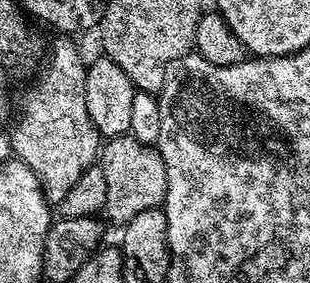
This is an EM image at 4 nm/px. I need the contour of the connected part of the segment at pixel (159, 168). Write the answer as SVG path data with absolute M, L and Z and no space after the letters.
M132 134L111 136L101 146L98 166L106 177L106 205L103 214L108 215L109 224L123 225L134 221L138 213L146 213L146 209L163 208L168 192L166 165L155 146L143 144Z

